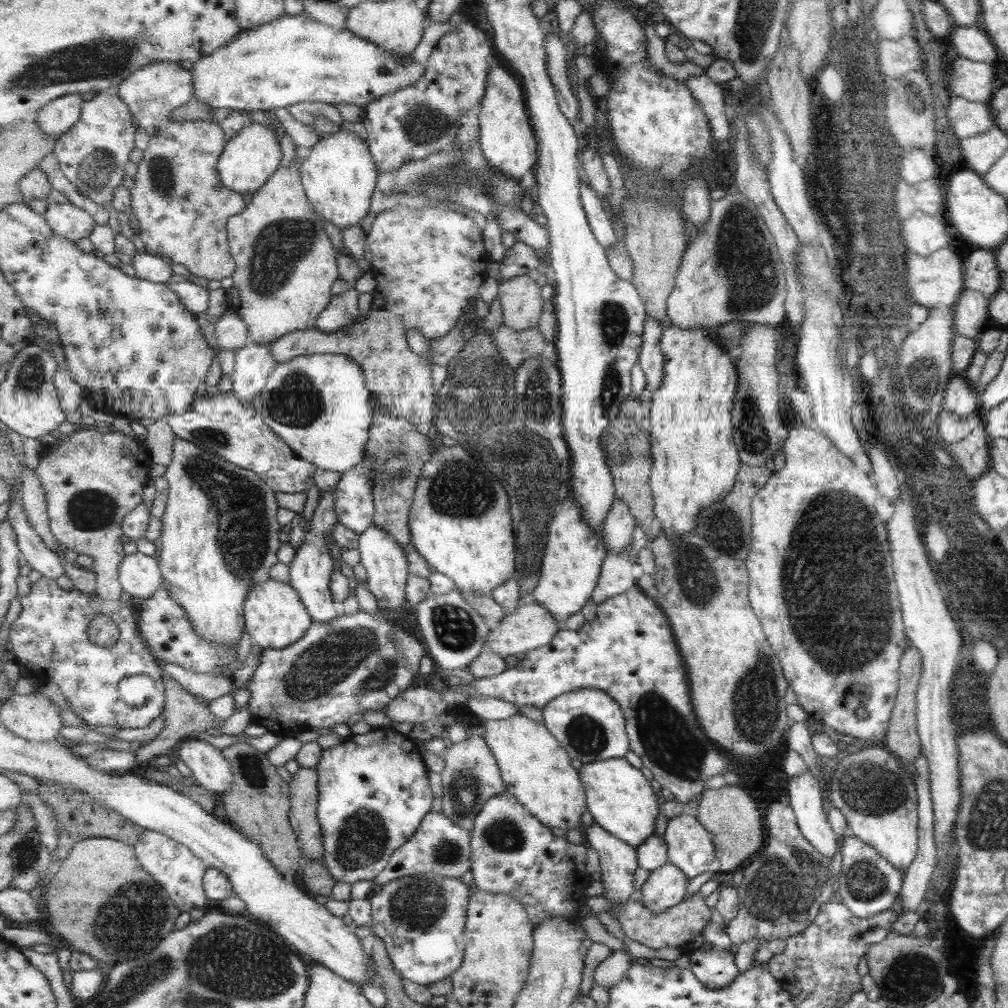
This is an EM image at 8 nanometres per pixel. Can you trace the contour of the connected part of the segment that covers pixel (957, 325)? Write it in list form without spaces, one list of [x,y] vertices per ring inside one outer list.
[[[963,288],[949,310],[954,335],[975,340],[987,324],[988,301],[980,292]]]

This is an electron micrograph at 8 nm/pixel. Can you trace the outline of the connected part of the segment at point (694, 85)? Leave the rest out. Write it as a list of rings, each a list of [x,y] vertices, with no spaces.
[[[706,73],[698,76],[691,75],[685,82],[707,115],[712,140],[716,146],[730,136],[729,122],[725,121],[725,112],[723,111],[724,102],[721,88],[718,84],[713,83]]]

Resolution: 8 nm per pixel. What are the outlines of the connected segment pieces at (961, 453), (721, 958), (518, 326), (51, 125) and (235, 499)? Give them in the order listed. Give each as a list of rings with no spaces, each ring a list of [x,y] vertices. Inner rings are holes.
[[[982,424],[975,426],[967,435],[952,442],[951,456],[967,476],[977,478],[989,470],[989,451],[987,450],[988,436]]]
[[[714,947],[691,951],[690,969],[707,988],[726,987],[737,975],[734,955]]]
[[[525,275],[501,282],[497,298],[504,326],[518,331],[539,327],[545,301],[541,286],[533,278]]]
[[[73,93],[52,100],[42,108],[38,120],[43,134],[57,140],[78,124],[83,114],[85,100],[81,93]]]
[[[179,438],[174,440],[174,457],[169,467],[166,469],[165,478],[169,484],[170,496],[167,501],[166,511],[164,512],[162,535],[155,541],[157,545],[157,554],[155,557],[160,561],[162,567],[162,577],[164,584],[170,595],[187,609],[187,615],[190,616],[191,622],[196,628],[196,632],[206,638],[220,644],[220,646],[236,646],[241,642],[241,634],[246,628],[246,617],[244,616],[244,605],[251,589],[260,582],[267,582],[271,578],[271,568],[279,562],[278,552],[282,547],[279,541],[279,532],[282,530],[282,524],[278,519],[280,509],[276,490],[267,486],[267,483],[259,477],[255,472],[240,468],[231,462],[227,462],[219,455],[205,448],[201,448],[198,444]]]

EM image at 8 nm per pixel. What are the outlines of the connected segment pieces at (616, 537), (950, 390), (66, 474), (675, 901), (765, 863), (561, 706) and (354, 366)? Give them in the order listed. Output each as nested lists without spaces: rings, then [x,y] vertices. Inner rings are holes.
[[[616,499],[604,524],[604,540],[611,554],[624,553],[630,547],[637,525],[629,505]]]
[[[954,374],[944,390],[942,409],[957,417],[965,418],[978,412],[979,395],[966,380]]]
[[[94,429],[74,430],[69,440],[44,447],[37,467],[47,491],[47,504],[50,527],[59,544],[77,554],[86,554],[93,558],[91,570],[96,574],[95,593],[103,600],[119,600],[124,588],[120,581],[120,566],[126,558],[123,550],[122,524],[127,515],[133,512],[143,500],[145,485],[149,482],[149,470],[153,467],[149,449],[145,443],[131,435],[121,432],[97,432]]]
[[[667,863],[651,871],[642,886],[642,903],[655,914],[663,914],[668,908],[681,904],[686,898],[691,880],[678,865]]]
[[[774,801],[767,806],[763,814],[766,818],[767,842],[763,844],[763,850],[751,856],[743,866],[740,885],[735,889],[738,896],[737,912],[735,916],[724,925],[725,934],[733,945],[739,947],[747,940],[760,939],[770,941],[784,939],[801,932],[814,920],[818,908],[827,901],[836,898],[835,880],[829,871],[829,859],[819,856],[809,842],[801,836],[797,824],[793,818],[793,812],[787,804]]]
[[[584,688],[558,696],[544,708],[543,720],[553,736],[567,749],[569,756],[583,764],[601,759],[624,759],[630,750],[622,705],[598,688]]]
[[[339,354],[299,356],[298,359],[291,360],[287,363],[279,363],[277,370],[271,374],[266,385],[266,388],[261,390],[259,394],[263,418],[266,423],[274,429],[275,433],[278,433],[287,444],[290,444],[290,447],[294,449],[299,457],[303,458],[305,461],[310,461],[316,468],[339,472],[341,474],[355,469],[357,465],[363,462],[366,456],[366,444],[370,439],[370,427],[374,424],[374,398],[371,396],[370,390],[367,389],[366,374],[363,369],[359,367],[359,362],[355,362],[353,359]]]

